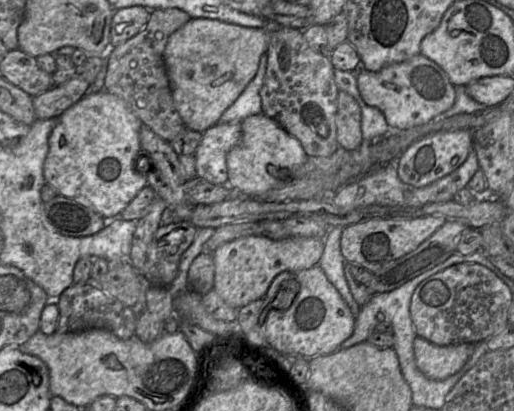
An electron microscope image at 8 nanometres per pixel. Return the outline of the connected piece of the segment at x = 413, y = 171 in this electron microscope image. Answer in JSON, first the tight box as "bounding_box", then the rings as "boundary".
{"bounding_box":[397,131,473,187],"boundary":[[[438,131],[417,139],[397,159],[399,178],[408,185],[423,187],[453,172],[463,164],[473,148],[473,131]]]}

